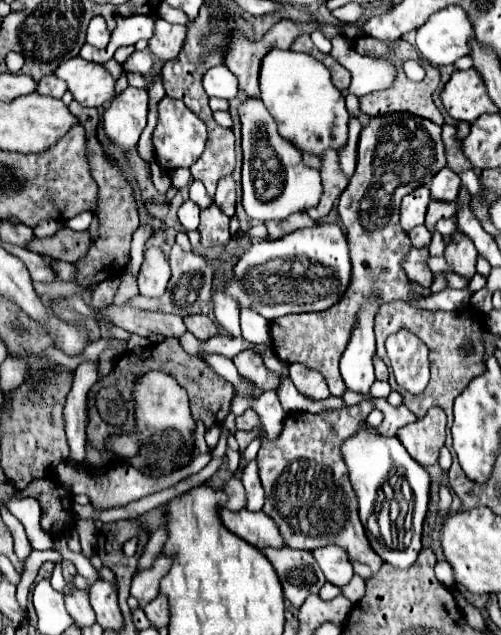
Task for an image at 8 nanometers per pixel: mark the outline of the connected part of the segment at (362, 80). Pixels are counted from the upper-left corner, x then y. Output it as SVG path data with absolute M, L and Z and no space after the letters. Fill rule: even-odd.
M335 36L331 44L331 56L351 72L351 86L348 91L353 92L355 96L383 90L393 84L395 68L391 62L357 54L351 40L343 36Z

